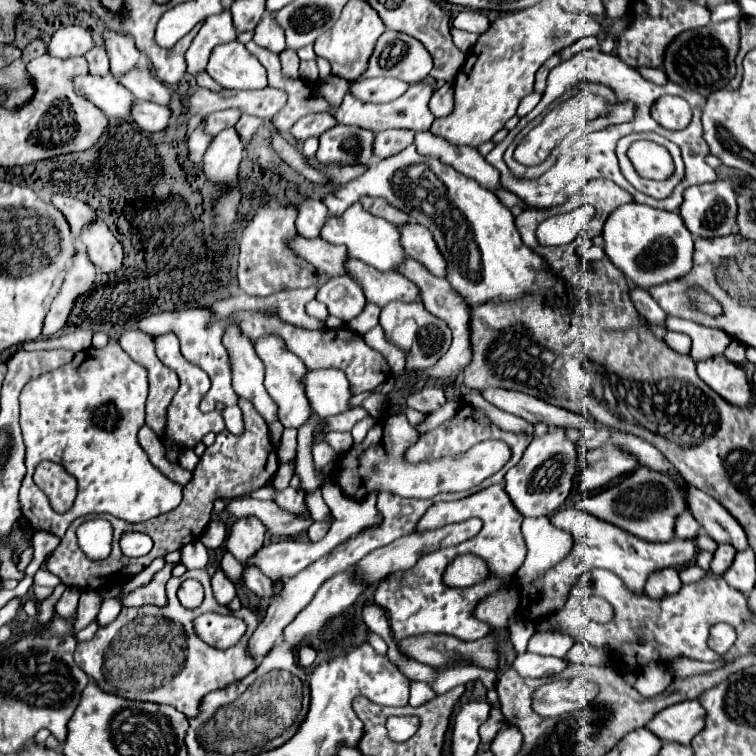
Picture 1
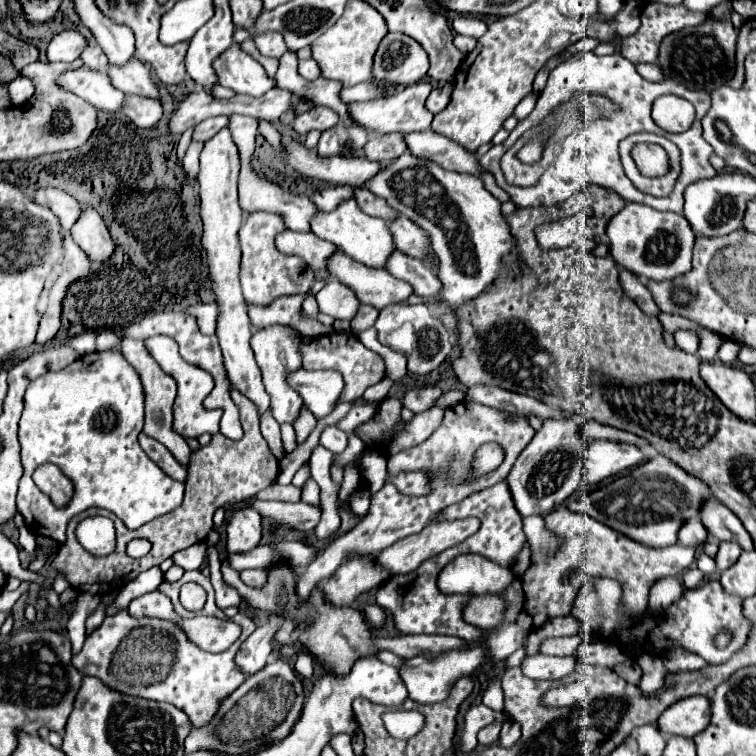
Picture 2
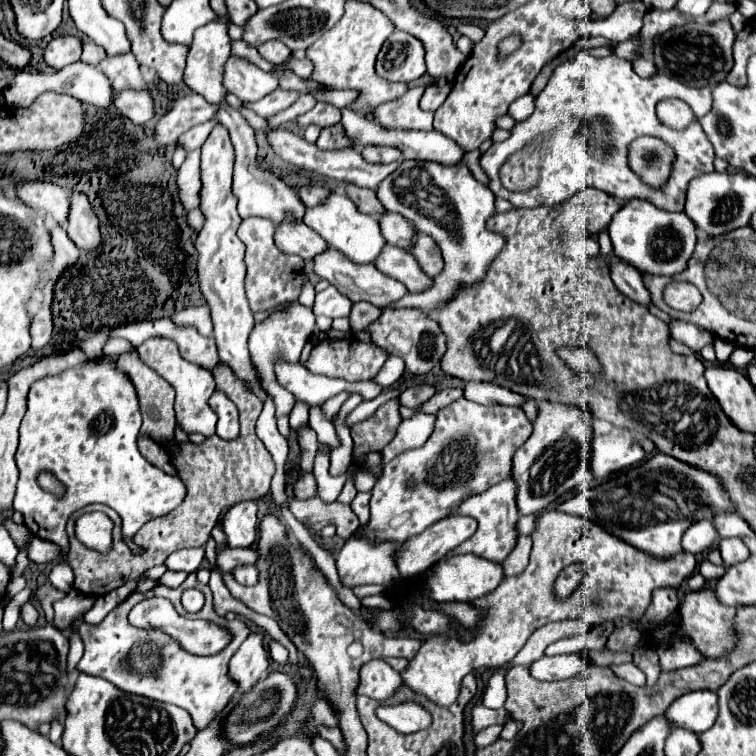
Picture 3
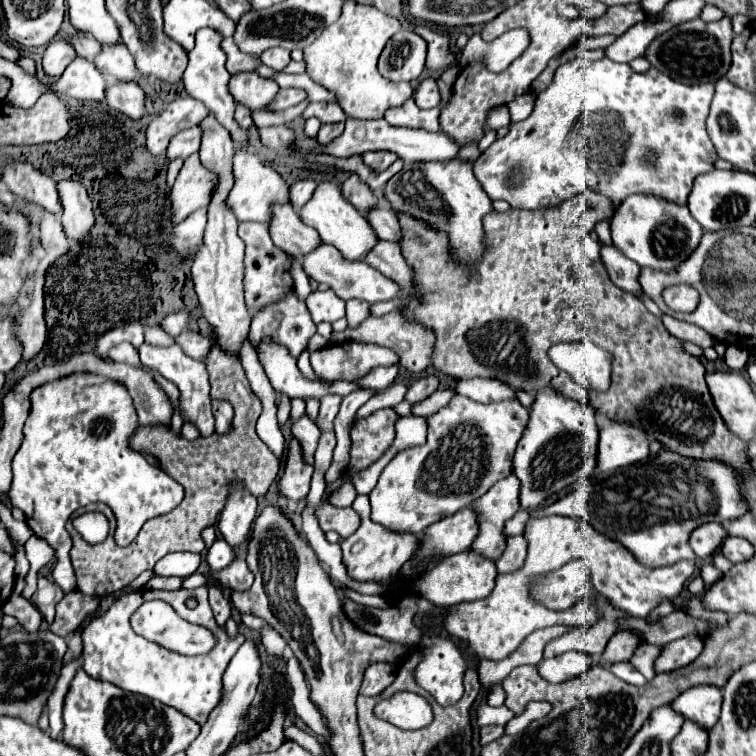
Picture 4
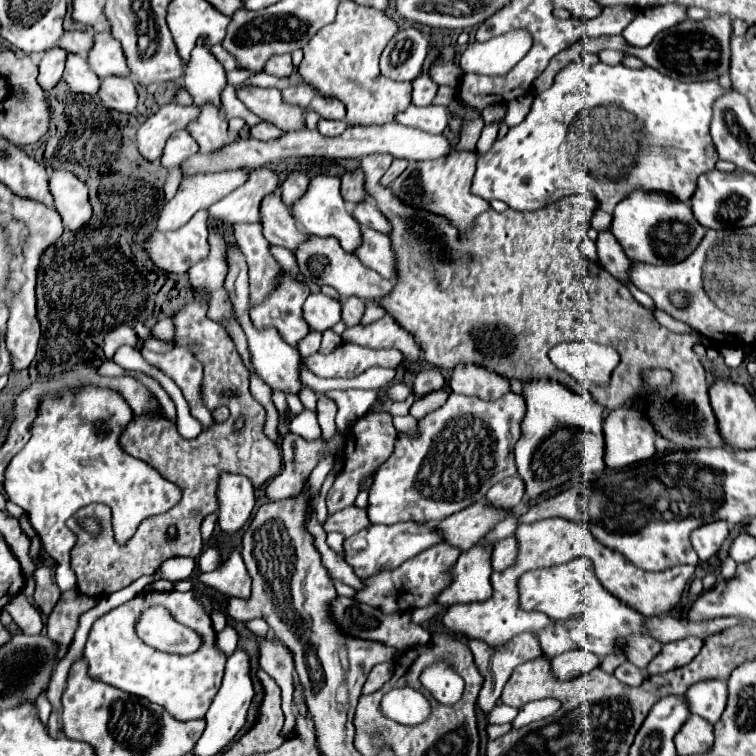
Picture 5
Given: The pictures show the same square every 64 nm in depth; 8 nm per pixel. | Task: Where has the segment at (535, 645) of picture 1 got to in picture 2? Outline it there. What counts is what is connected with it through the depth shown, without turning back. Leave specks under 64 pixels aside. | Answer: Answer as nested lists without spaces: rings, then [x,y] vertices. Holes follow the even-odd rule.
[[[581,635],[546,639],[540,644],[540,652],[548,656],[574,656],[580,642],[584,642]]]

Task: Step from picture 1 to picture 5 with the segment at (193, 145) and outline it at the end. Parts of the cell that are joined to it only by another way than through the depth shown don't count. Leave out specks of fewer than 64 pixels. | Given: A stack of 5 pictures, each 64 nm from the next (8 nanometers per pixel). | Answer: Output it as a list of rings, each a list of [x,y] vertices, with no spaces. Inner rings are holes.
[[[224,170],[224,172],[204,172],[204,174],[182,176],[174,198],[164,206],[164,212],[160,214],[158,230],[166,232],[166,230],[176,230],[184,226],[198,210],[210,208],[216,200],[222,200],[222,196],[232,192],[232,188],[238,188],[244,182],[244,172],[246,170]]]

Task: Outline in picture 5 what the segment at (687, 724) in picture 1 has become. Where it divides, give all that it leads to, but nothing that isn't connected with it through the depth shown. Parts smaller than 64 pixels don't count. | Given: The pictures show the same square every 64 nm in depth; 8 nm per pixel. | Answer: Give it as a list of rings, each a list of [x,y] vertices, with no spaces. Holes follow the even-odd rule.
[[[706,680],[706,682],[694,684],[684,694],[688,710],[708,720],[710,724],[718,722],[720,714],[726,708],[726,698],[728,698],[728,690],[726,690],[726,682],[722,680]]]

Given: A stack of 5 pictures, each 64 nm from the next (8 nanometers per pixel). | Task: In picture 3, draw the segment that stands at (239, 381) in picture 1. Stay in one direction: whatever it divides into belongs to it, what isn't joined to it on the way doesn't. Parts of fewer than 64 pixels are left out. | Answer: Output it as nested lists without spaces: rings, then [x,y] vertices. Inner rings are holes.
[[[216,126],[202,146],[202,190],[200,190],[200,210],[204,214],[204,226],[196,238],[198,258],[198,278],[202,294],[210,306],[214,322],[214,338],[218,342],[220,362],[232,366],[232,372],[248,384],[248,390],[262,402],[268,398],[260,386],[260,378],[252,366],[248,352],[248,334],[254,328],[254,316],[248,308],[244,294],[244,244],[236,236],[242,218],[236,212],[236,196],[232,194],[232,166],[234,166],[234,146],[230,142],[228,130]]]

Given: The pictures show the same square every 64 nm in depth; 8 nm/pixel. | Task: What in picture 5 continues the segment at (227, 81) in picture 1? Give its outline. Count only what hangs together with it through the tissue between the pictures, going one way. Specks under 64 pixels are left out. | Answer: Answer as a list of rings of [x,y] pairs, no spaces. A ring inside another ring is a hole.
[[[242,84],[236,88],[236,96],[244,102],[248,110],[258,114],[262,120],[276,124],[278,128],[302,130],[304,126],[304,110],[300,106],[288,106],[282,102],[282,94],[278,88],[244,88]]]

